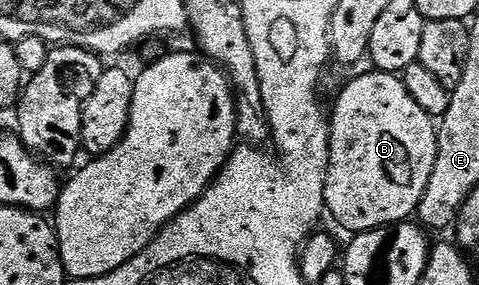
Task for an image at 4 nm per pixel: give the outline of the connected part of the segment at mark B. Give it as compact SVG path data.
M369 70L369 75L360 75L352 79L340 91L336 104L330 107L330 161L328 162L328 176L324 182L324 205L327 214L333 215L348 233L359 233L361 231L373 231L375 227L392 227L397 223L411 220L417 214L417 207L422 201L423 194L427 191L431 174L434 173L436 159L436 137L438 134L437 124L433 116L428 115L422 105L406 89L403 78L399 74L387 71Z

